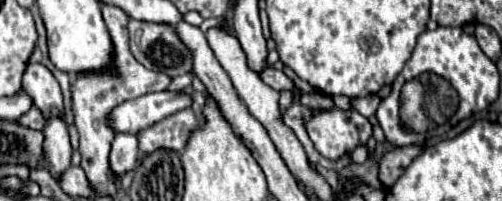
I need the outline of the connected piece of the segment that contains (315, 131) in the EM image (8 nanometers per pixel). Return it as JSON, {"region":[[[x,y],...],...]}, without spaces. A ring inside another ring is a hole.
{"region":[[[317,110],[305,122],[305,130],[315,144],[315,150],[329,158],[339,160],[343,154],[351,154],[357,146],[365,146],[373,136],[371,122],[357,110]]]}

